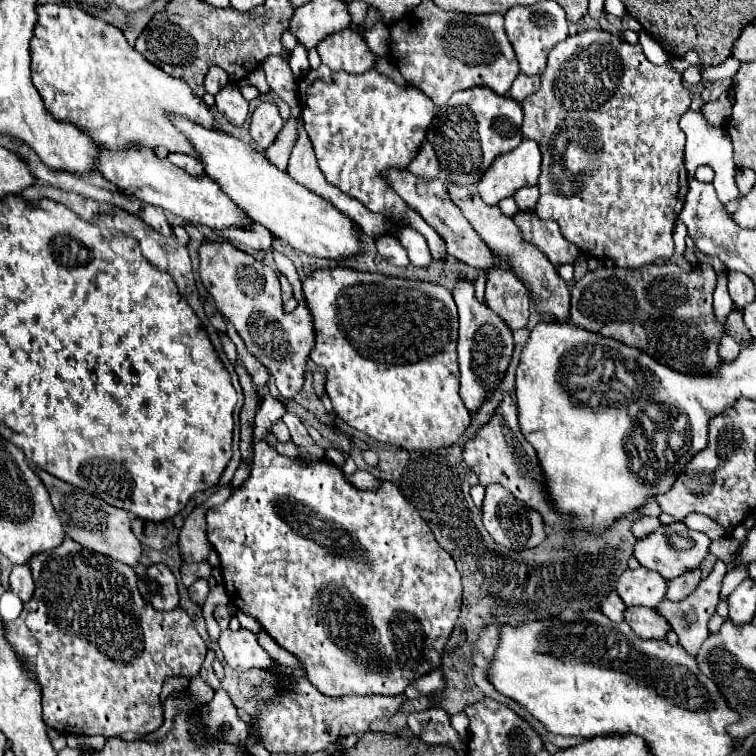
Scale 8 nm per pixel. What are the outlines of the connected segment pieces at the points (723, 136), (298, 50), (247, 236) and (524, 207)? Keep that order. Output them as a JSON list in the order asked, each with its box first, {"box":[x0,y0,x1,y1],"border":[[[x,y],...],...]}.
[{"box":[679,110,739,204],"border":[[[687,110],[685,114],[681,114],[679,118],[679,128],[685,132],[685,168],[689,179],[694,178],[695,171],[701,164],[707,164],[715,170],[715,178],[713,178],[713,186],[717,190],[717,196],[723,204],[727,204],[731,198],[739,198],[739,188],[735,184],[735,174],[737,174],[737,166],[733,162],[733,148],[731,148],[731,140],[729,134],[723,128],[713,128],[705,122],[701,112],[693,112]]]},{"box":[289,46,309,78],"border":[[[295,46],[295,50],[291,52],[289,66],[291,66],[291,70],[293,70],[295,78],[301,78],[301,74],[309,72],[309,60],[307,60],[307,52],[305,52],[301,46]]]},{"box":[214,223,272,250],"border":[[[254,223],[246,230],[227,228],[225,230],[214,230],[224,240],[237,241],[257,250],[268,250],[272,246],[272,236],[270,231]]]},{"box":[513,186,539,212],"border":[[[533,186],[533,188],[519,188],[513,194],[513,198],[515,198],[515,204],[517,204],[519,212],[535,212],[537,200],[539,200],[537,186]]]}]

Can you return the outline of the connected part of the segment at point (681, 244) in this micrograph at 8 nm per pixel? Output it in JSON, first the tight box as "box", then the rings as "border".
{"box":[673,219,687,254],"border":[[[677,219],[673,230],[673,240],[675,244],[675,252],[683,254],[686,250],[687,228],[680,219]]]}

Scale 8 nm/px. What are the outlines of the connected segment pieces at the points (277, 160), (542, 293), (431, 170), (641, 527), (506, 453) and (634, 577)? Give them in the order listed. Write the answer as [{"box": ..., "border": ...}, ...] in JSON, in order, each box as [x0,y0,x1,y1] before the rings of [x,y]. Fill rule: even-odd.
[{"box":[265,116,303,170],"border":[[[291,116],[285,124],[283,124],[283,130],[279,132],[277,140],[265,150],[265,156],[271,164],[275,164],[279,170],[285,170],[287,168],[287,160],[291,156],[291,148],[297,140],[297,132],[299,132],[299,126],[303,126],[303,120],[297,122],[295,116]]]},{"box":[449,184,571,322],"border":[[[449,184],[449,196],[461,208],[461,212],[465,214],[465,218],[469,220],[473,230],[481,236],[481,240],[485,240],[489,250],[499,258],[499,262],[507,264],[509,270],[527,286],[527,290],[533,296],[535,310],[551,320],[567,322],[569,308],[571,308],[571,292],[569,292],[567,282],[557,274],[557,268],[549,262],[549,258],[545,258],[537,246],[533,246],[531,242],[527,242],[521,236],[521,230],[513,222],[513,218],[503,216],[497,206],[485,204],[477,192],[477,186]]]},{"box":[409,142,439,178],"border":[[[423,142],[417,150],[417,154],[413,156],[411,164],[409,164],[409,170],[417,176],[423,176],[423,178],[437,178],[439,176],[439,162],[437,162],[437,156],[433,152],[433,146]]]},{"box":[633,516,659,538],"border":[[[643,516],[639,522],[633,524],[633,534],[637,538],[645,538],[651,532],[655,532],[657,528],[659,528],[659,518],[655,518],[655,516]]]},{"box":[463,396,565,528],"border":[[[505,396],[501,406],[497,408],[495,416],[487,426],[483,426],[473,440],[469,440],[463,448],[463,458],[469,464],[469,468],[479,476],[479,482],[483,486],[489,486],[493,482],[507,488],[515,498],[523,500],[531,508],[539,510],[545,524],[553,528],[565,528],[565,520],[545,504],[545,488],[541,484],[541,468],[537,468],[537,456],[533,452],[531,444],[525,444],[525,438],[519,432],[517,422],[517,404],[515,398]]]},{"box":[617,568,667,608],"border":[[[637,568],[625,570],[617,580],[617,594],[627,606],[647,606],[657,608],[665,598],[667,580],[653,570]]]}]

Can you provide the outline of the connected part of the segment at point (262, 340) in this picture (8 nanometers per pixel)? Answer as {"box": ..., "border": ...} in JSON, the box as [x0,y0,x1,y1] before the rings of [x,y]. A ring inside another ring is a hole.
{"box":[199,240,315,398],"border":[[[203,240],[199,246],[199,276],[217,310],[237,328],[249,352],[267,366],[279,394],[283,398],[293,398],[301,390],[305,362],[313,348],[315,332],[313,326],[297,324],[295,314],[283,312],[277,274],[231,242]]]}

